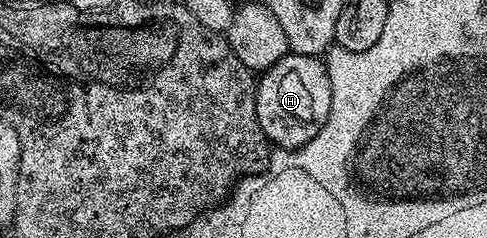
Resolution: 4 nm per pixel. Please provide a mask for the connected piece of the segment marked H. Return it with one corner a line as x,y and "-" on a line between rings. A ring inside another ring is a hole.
288,54
273,66
264,71
255,89
255,103
257,104
257,118
261,130
265,132
268,143
283,150
296,150
320,131
328,119
329,108
332,107
332,85
326,65
314,55

